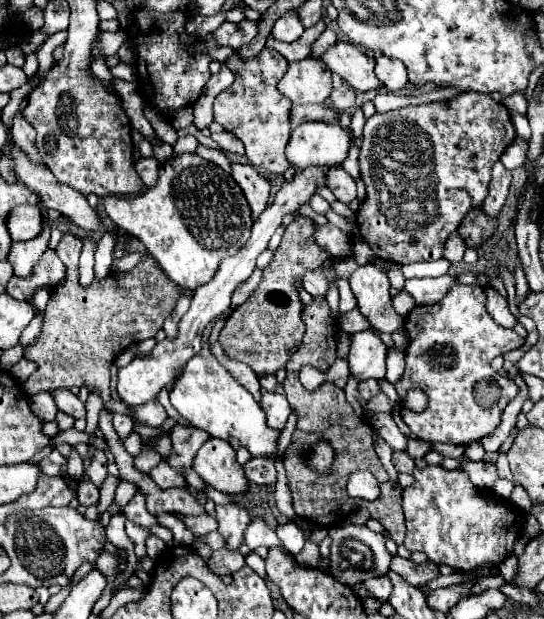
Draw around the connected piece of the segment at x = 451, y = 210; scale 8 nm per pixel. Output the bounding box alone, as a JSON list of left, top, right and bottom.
[358,93,516,265]

